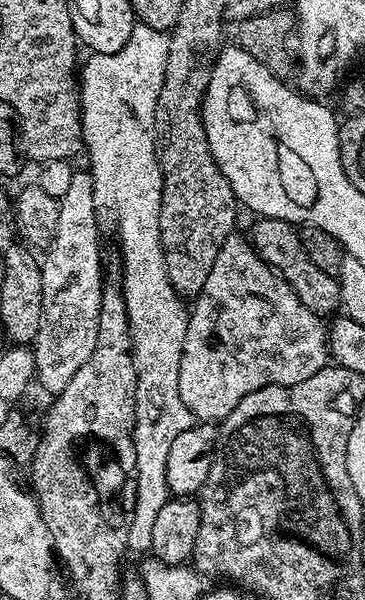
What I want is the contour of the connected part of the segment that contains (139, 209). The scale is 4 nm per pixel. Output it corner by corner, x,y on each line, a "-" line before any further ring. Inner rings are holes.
138,23
133,27
133,31
129,35
129,43
125,43
125,47
121,47
121,51
113,51
112,53
91,53
88,56
88,61
81,65
81,116
83,119
83,136
82,144
85,146
85,153
91,156
91,166
89,172
95,181
95,199
96,202
104,210
111,209
111,213
115,216
115,229
119,232
119,253
123,256
123,282
121,288
123,290
123,306
127,308
127,322
131,328
131,348
134,359
134,369
136,371
136,395
135,395
135,421
133,429
133,446
135,447
136,469
134,472
133,484
135,489
135,501
129,513
130,527
129,535
127,536
127,547
130,552
137,551
139,553
150,552
152,550
153,539
153,524
157,519
157,514
169,500
171,492
170,486
167,483
167,472
165,471
165,463
168,462
168,456
171,454
172,447
179,441
180,433
187,431
194,423
194,417
183,401
180,399
180,381
179,369
180,359
183,354
183,344
185,343
185,335
187,334
187,319
189,316
188,306
185,304
184,298
176,293
171,281
167,277
165,255
162,254
161,232
160,232
160,216
161,216
161,199
163,198
163,176
161,175
161,167
159,160
155,154
155,108
157,107
157,99
161,95
161,87
165,79
165,63
169,59
169,43
170,36
167,33
157,31
148,25
140,25

